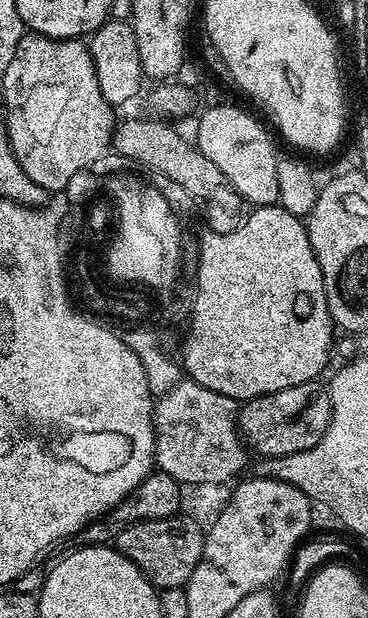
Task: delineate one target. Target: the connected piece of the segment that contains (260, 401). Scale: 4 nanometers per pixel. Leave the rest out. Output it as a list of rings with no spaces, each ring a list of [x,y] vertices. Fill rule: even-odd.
[[[321,382],[301,383],[276,393],[261,395],[255,399],[245,400],[237,412],[240,434],[251,452],[259,451],[266,459],[281,459],[283,455],[300,453],[312,449],[324,437],[330,424],[330,393]]]

